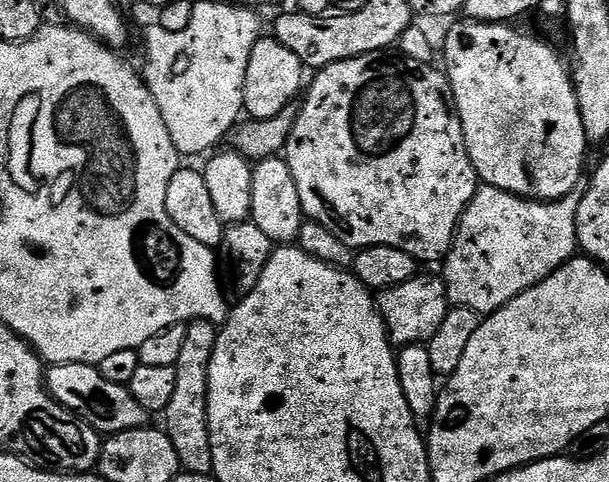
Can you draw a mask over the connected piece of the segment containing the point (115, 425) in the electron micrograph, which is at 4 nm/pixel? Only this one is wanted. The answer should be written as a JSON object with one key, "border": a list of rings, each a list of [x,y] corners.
{"border":[[[54,364],[47,369],[46,387],[48,395],[58,401],[66,410],[82,418],[95,432],[111,434],[143,428],[149,423],[150,413],[138,406],[134,394],[127,384],[106,382],[99,367],[94,364]]]}

